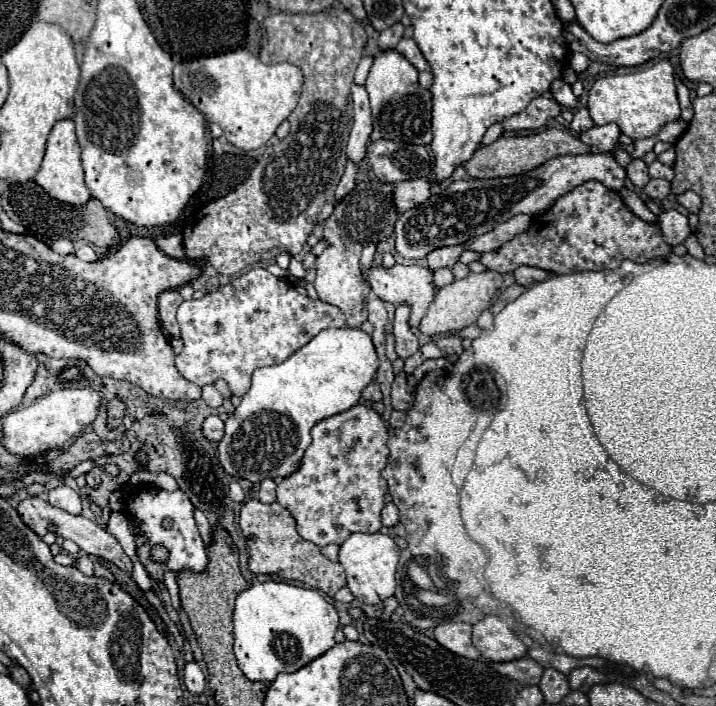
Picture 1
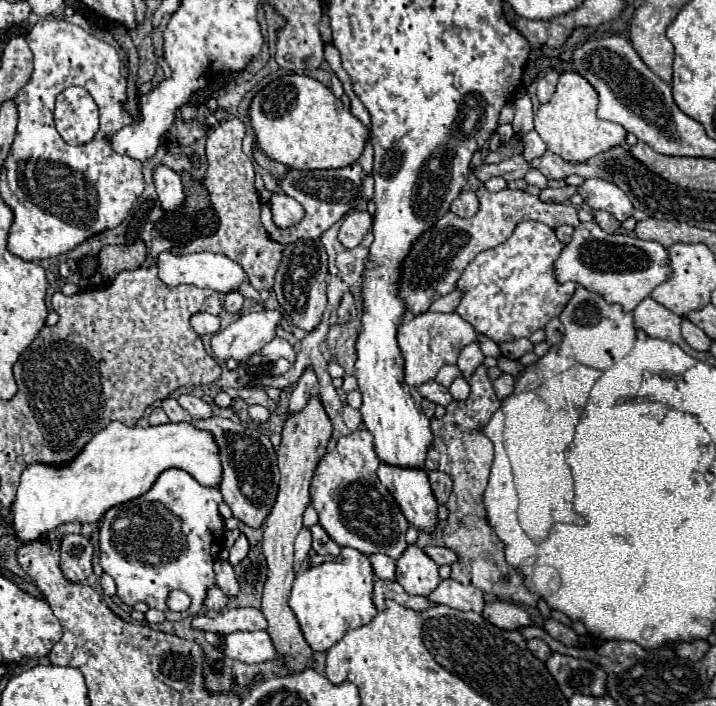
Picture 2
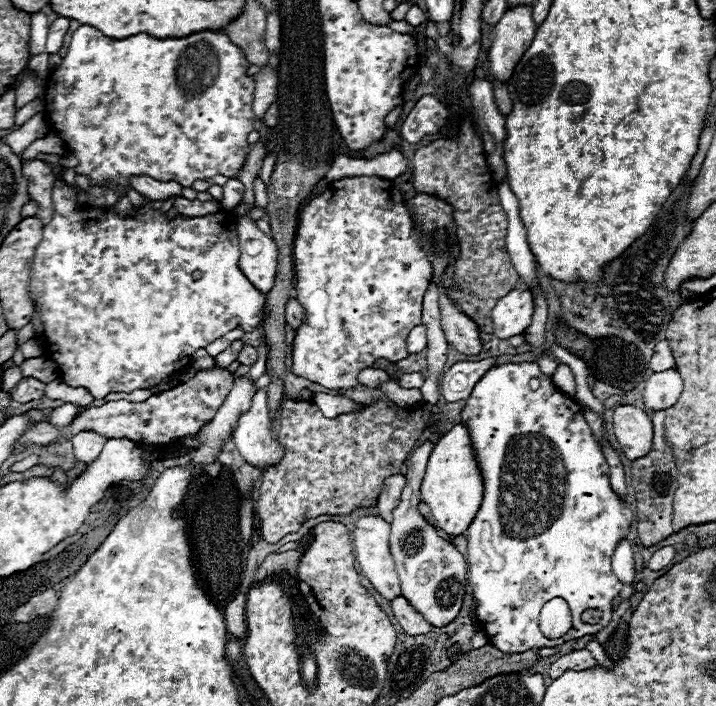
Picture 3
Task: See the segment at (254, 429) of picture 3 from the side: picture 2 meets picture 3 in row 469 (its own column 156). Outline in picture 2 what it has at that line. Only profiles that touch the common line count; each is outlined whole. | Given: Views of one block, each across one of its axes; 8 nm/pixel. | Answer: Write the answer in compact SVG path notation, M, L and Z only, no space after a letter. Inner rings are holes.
M164 250L158 254L156 260L158 276L166 286L180 286L180 284L194 284L198 288L212 288L220 294L230 290L238 290L238 286L246 280L246 272L232 260L212 252L198 252L198 254L176 254L172 250Z

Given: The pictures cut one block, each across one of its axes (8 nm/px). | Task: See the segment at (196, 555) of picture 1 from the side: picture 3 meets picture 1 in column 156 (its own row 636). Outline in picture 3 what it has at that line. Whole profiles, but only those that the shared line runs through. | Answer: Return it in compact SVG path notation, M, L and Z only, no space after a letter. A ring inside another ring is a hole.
M512 362L494 366L484 374L476 384L476 392L468 396L460 418L470 432L474 458L484 484L482 504L466 530L466 540L468 580L476 602L476 616L482 622L490 644L504 654L518 654L532 648L552 648L600 632L608 626L612 600L622 590L622 584L612 572L612 554L618 542L628 538L634 514L612 490L610 468L582 416L582 408L574 398L568 398L552 384L552 380L540 372L536 362ZM530 378L540 378L538 390L530 390ZM552 598L566 600L572 612L572 628L556 640L546 638L538 628L540 610ZM588 608L602 612L598 624L584 624L580 620L582 612Z

